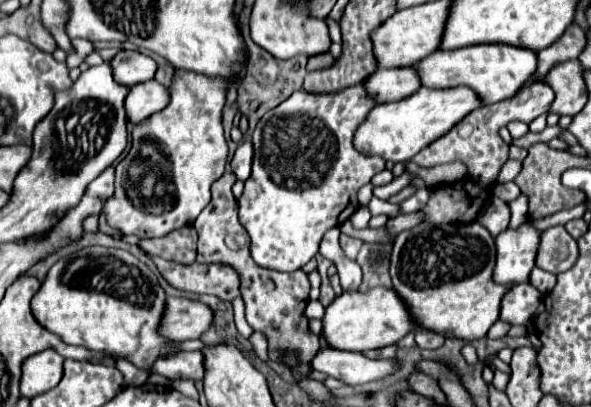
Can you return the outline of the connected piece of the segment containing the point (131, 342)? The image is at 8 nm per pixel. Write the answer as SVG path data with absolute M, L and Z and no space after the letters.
M100 245L82 247L54 263L42 281L40 291L32 299L32 313L38 323L50 333L58 335L66 345L108 353L112 359L126 359L144 371L148 371L156 359L178 353L178 347L158 331L162 311L166 311L166 291L158 285L158 277L152 273L152 269L124 249Z

